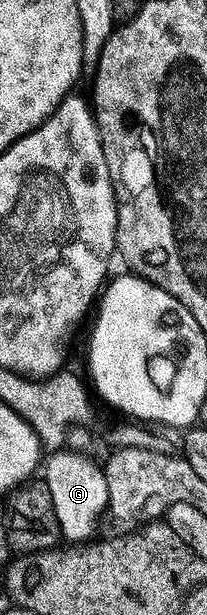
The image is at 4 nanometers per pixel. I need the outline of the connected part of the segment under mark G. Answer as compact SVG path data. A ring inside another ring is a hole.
M70 451L55 452L45 461L44 482L52 494L53 506L62 530L61 537L78 546L89 543L95 537L93 535L100 518L103 519L109 511L110 481L103 467L101 470L88 457Z

